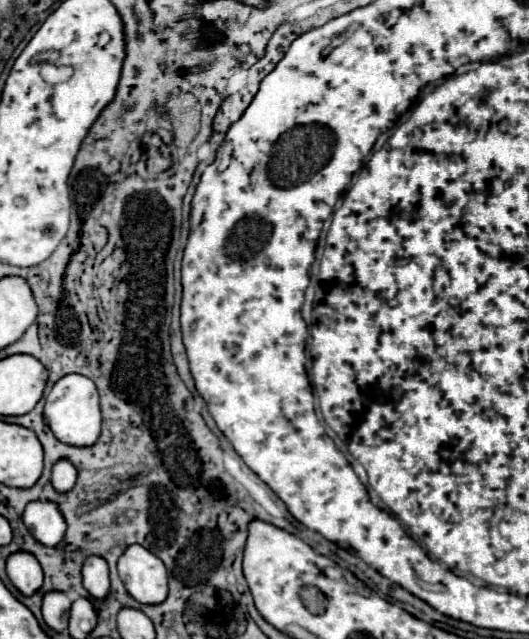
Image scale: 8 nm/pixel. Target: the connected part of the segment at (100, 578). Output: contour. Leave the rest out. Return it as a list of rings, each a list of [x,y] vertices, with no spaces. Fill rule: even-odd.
[[[90,555],[82,567],[82,579],[84,579],[84,587],[92,597],[104,599],[106,593],[110,591],[108,563],[104,563],[104,559],[100,559],[98,555]]]

